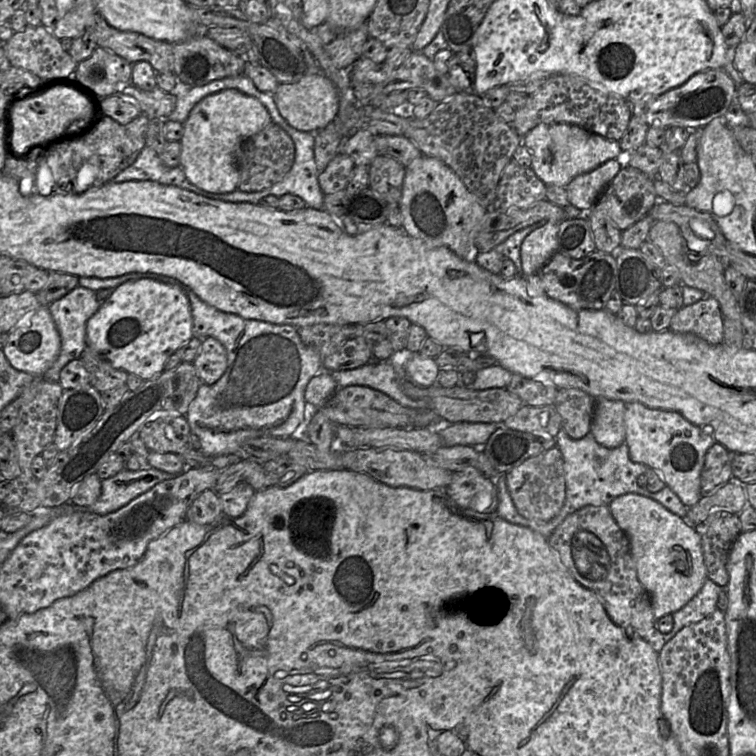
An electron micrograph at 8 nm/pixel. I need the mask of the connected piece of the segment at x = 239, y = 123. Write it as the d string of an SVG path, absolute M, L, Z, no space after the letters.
M225 89L203 98L200 102L198 102L194 106L188 118L183 123L183 135L181 140L179 141L181 144L181 155L179 166L182 168L187 180L196 187L205 190L209 193L229 193L235 191L239 183L238 150L246 140L248 140L249 138L260 132L271 122L272 120L269 115L269 112L259 100L249 95L246 95L236 89Z

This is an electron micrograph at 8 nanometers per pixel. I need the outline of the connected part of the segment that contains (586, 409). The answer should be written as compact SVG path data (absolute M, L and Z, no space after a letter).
M559 388L554 407L562 419L562 428L572 439L580 439L590 432L595 400L576 388Z

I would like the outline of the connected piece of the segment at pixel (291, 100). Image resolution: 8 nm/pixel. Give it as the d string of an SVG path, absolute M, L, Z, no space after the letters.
M323 73L309 75L295 83L280 83L273 94L276 107L284 120L303 132L324 129L336 117L339 110L339 93L333 82Z

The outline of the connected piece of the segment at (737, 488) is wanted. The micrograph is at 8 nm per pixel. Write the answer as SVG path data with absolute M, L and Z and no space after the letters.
M732 477L730 481L721 485L713 493L702 495L698 503L688 508L686 520L691 525L697 525L715 509L725 509L739 514L747 505L746 484Z

